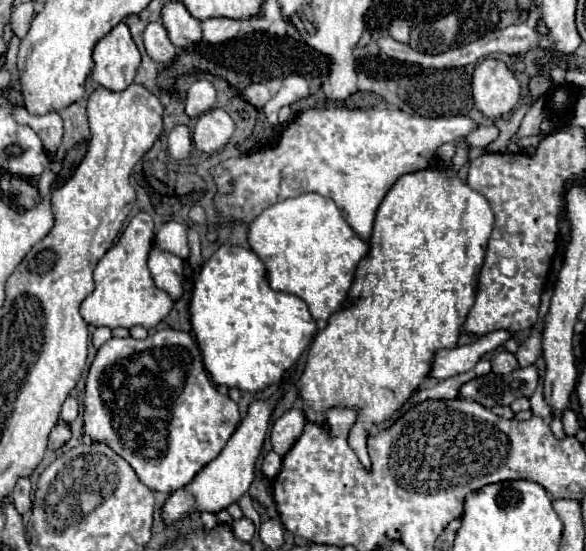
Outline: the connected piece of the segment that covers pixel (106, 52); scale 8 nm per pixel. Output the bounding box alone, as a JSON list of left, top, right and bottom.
[92,22,140,92]

